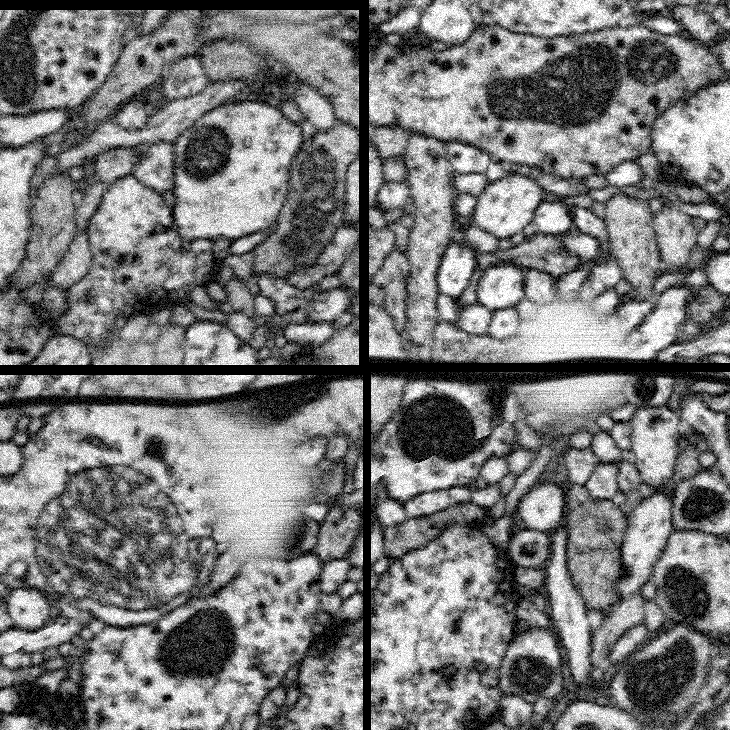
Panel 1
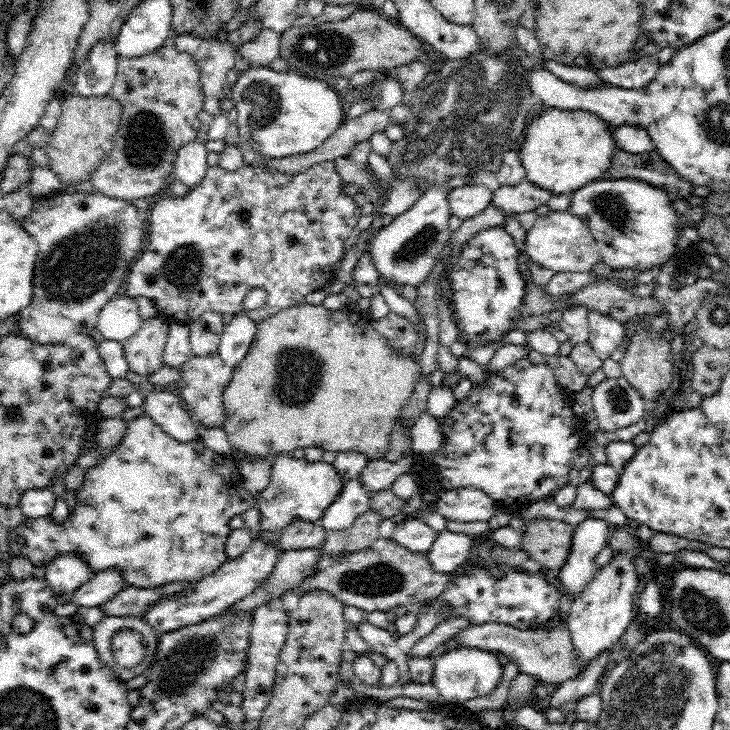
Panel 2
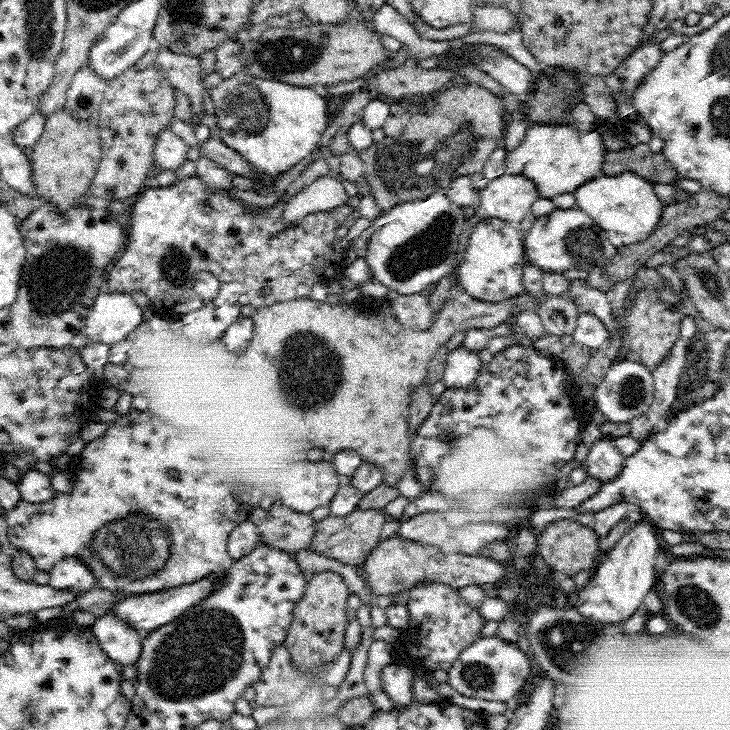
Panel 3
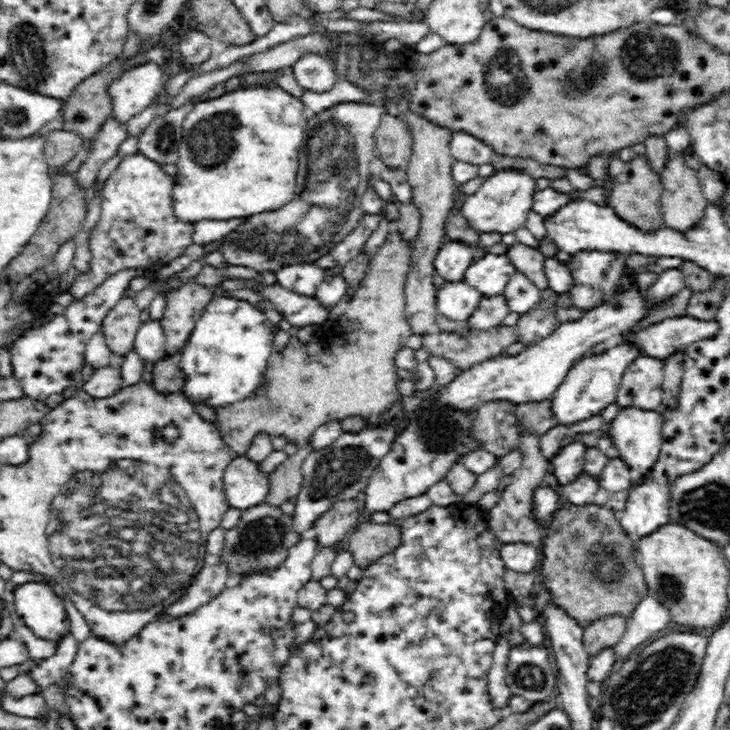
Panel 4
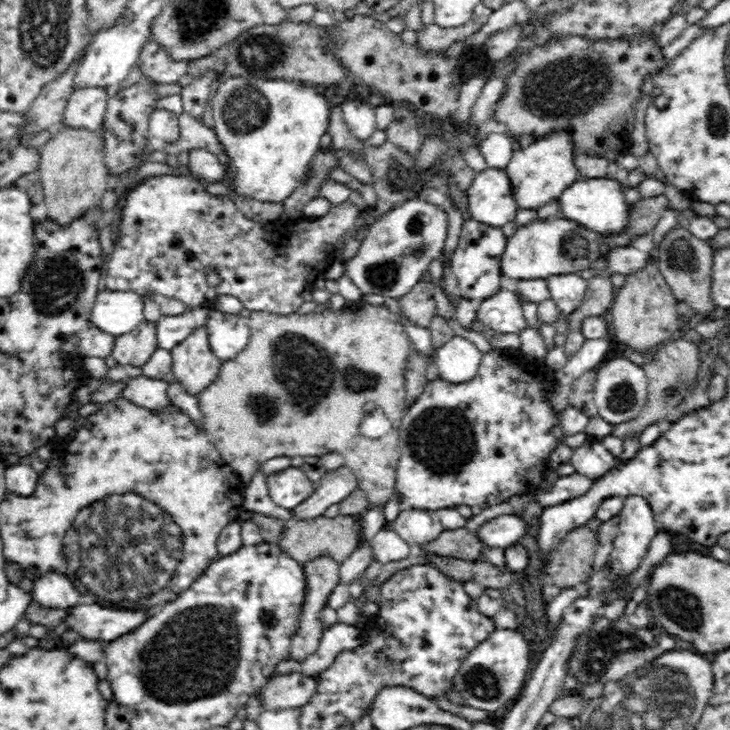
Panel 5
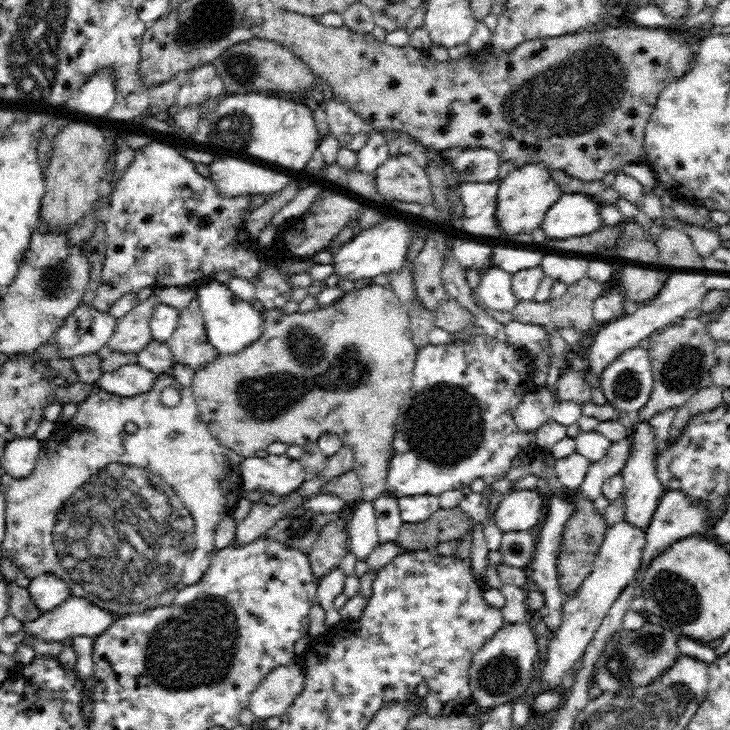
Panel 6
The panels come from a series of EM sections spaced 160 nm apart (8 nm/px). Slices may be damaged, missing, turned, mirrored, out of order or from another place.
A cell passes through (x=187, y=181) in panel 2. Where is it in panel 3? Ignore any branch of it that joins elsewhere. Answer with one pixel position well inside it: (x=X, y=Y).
(x=170, y=152)

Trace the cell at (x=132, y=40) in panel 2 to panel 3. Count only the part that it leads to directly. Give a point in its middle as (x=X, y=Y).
(x=128, y=39)

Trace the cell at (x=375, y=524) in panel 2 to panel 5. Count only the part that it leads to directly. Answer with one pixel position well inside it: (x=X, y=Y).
(x=306, y=540)

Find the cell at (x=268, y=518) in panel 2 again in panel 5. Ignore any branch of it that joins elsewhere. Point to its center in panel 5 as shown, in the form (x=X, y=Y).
(x=289, y=487)

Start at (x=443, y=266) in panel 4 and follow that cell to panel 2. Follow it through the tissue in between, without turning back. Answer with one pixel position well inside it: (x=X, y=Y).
(x=488, y=289)

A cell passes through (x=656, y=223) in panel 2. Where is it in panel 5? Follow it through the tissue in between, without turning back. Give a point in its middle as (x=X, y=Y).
(x=600, y=203)

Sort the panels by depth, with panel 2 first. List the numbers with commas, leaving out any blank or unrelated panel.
2, 3, 5, 6, 1, 4

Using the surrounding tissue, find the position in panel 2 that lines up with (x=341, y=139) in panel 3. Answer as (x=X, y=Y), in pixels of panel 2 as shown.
(x=350, y=135)

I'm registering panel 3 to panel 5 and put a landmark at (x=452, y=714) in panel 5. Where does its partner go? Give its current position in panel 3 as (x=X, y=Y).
(x=461, y=710)

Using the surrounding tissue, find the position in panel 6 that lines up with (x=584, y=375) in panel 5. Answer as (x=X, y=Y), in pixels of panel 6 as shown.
(x=587, y=362)

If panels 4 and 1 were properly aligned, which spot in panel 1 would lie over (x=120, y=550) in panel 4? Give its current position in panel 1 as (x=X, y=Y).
(x=108, y=555)

